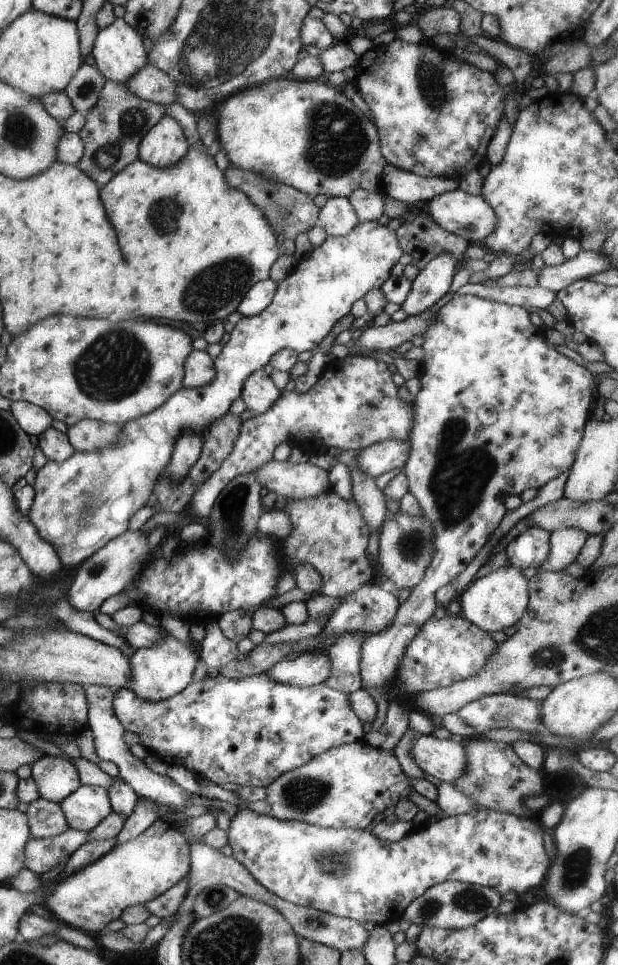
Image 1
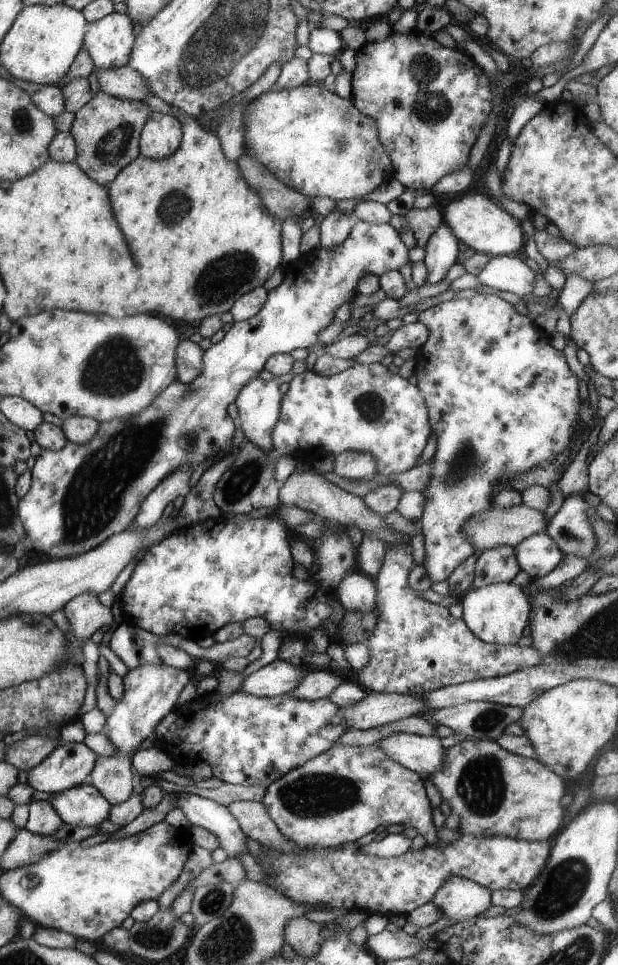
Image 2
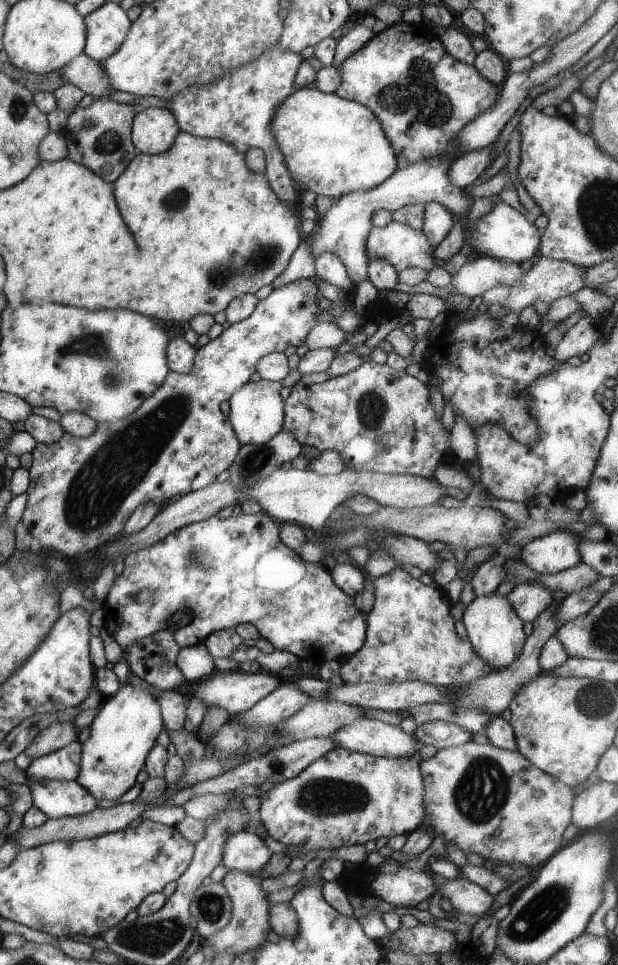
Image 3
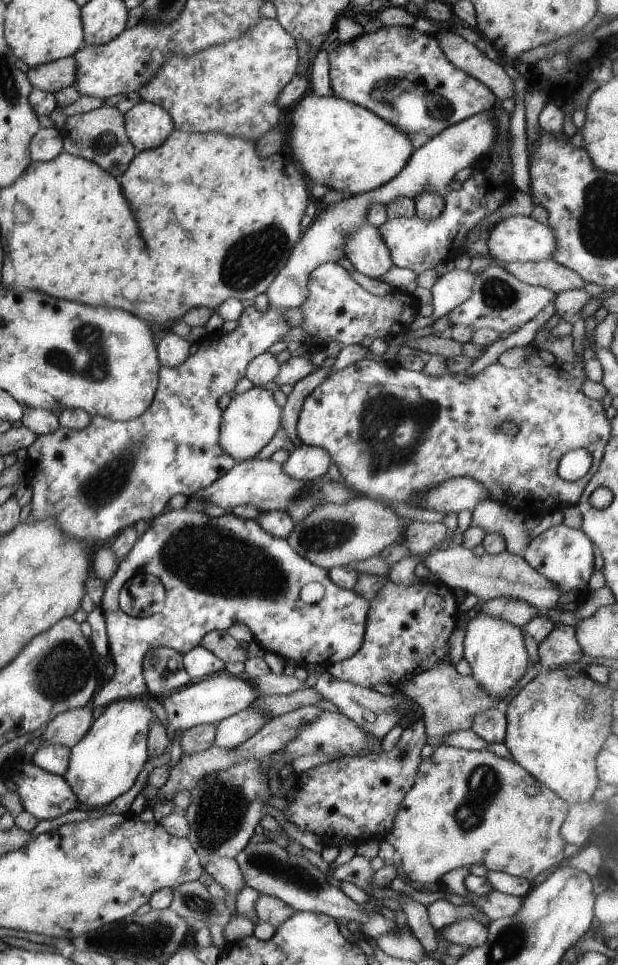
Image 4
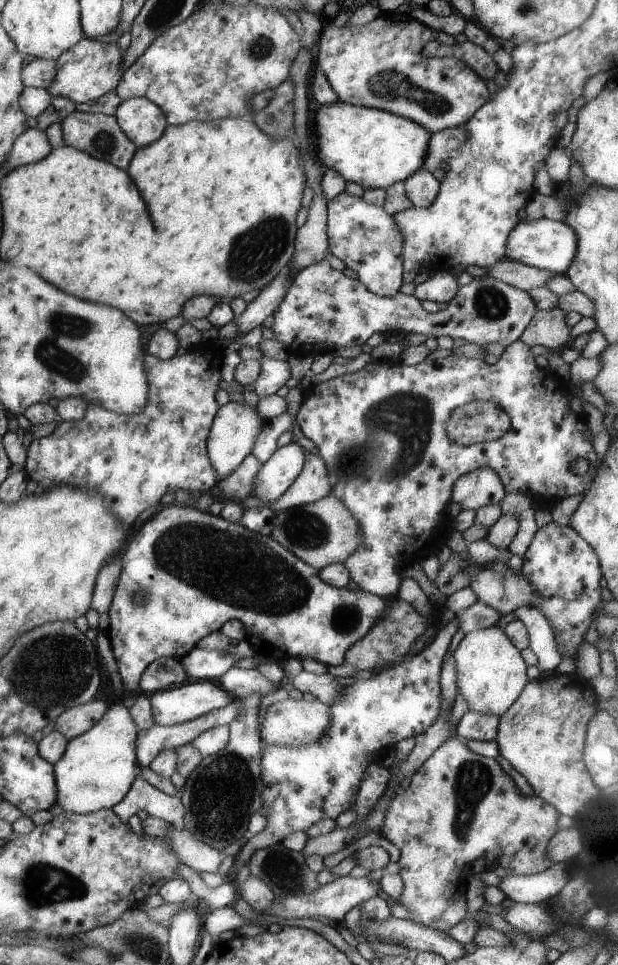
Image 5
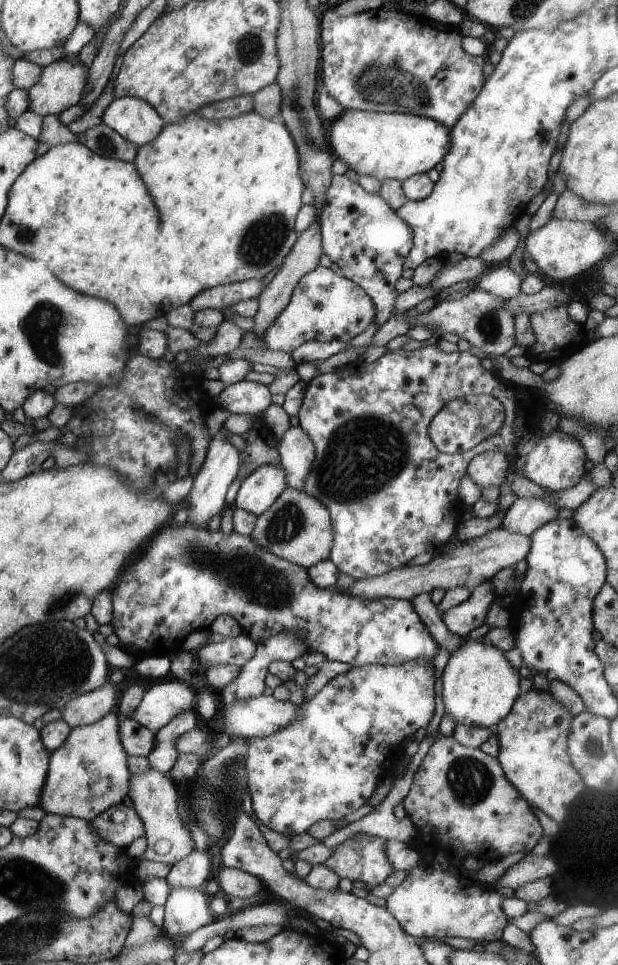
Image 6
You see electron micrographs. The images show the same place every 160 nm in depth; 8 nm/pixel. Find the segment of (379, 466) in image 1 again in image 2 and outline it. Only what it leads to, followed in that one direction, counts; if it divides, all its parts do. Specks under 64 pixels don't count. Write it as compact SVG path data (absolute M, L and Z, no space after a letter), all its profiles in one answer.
M343 451L334 456L332 472L351 480L371 479L376 474L376 462L369 453Z

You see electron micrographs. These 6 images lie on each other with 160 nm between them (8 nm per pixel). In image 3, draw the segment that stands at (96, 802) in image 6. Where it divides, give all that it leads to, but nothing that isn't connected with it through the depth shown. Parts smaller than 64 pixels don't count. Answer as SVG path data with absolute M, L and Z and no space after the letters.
M125 683L103 700L90 722L87 740L81 740L77 781L94 799L117 800L133 784L147 753L163 728L156 696L147 689Z

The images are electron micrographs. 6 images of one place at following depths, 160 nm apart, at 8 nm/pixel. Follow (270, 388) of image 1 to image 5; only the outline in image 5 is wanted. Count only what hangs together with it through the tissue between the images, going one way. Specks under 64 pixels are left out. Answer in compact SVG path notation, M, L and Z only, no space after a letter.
M228 402L217 408L206 439L207 458L217 476L217 482L221 482L227 474L232 474L243 458L251 453L255 436L262 431L265 423L265 420L257 416L256 408L245 403Z

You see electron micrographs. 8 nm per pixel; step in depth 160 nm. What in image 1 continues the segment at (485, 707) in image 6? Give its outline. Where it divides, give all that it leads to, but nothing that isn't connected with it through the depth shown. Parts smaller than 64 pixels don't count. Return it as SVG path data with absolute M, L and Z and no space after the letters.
M507 565L471 581L457 600L460 604L459 616L467 622L485 632L501 631L514 625L523 614L528 603L528 580L520 569Z

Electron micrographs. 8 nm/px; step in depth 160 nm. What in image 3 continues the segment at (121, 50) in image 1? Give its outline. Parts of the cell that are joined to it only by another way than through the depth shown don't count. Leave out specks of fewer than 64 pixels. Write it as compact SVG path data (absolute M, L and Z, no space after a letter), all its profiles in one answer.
M111 1L83 17L85 25L84 49L89 58L100 63L109 58L121 46L127 36L131 23L125 11Z

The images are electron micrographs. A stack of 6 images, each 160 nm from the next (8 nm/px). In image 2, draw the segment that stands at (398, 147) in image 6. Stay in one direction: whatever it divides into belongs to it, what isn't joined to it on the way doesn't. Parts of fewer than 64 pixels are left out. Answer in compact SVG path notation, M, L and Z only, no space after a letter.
M307 82L300 84L299 86L289 89L273 90L258 94L255 98L252 98L247 104L243 113L244 118L244 154L248 157L254 158L259 164L262 164L278 181L281 181L283 186L289 187L295 192L301 193L310 200L315 196L328 196L335 202L341 199L357 198L365 196L368 192L371 192L374 188L377 188L382 182L387 181L392 177L392 166L390 158L387 156L385 150L378 141L377 129L373 120L361 114L353 105L349 99L341 98L335 93L328 92L323 87L319 87L318 83Z

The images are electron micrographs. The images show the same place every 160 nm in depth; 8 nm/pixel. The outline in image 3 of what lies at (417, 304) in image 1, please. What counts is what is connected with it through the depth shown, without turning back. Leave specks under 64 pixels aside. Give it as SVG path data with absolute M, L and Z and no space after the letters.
M435 201L424 204L422 233L435 249L453 224L453 216L443 205Z

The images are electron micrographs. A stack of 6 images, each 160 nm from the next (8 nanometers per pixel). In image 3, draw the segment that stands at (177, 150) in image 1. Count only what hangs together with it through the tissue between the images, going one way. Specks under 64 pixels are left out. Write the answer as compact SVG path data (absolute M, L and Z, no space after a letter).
M149 107L133 115L130 139L137 152L156 155L173 144L179 131L173 113L167 109Z

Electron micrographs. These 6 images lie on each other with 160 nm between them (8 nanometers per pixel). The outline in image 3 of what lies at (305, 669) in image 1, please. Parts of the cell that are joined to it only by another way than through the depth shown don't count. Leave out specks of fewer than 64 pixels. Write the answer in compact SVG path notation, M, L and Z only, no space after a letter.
M235 669L228 672L215 671L197 686L197 696L208 706L225 709L230 715L251 708L256 702L273 692L282 682L277 674L267 671L244 673Z

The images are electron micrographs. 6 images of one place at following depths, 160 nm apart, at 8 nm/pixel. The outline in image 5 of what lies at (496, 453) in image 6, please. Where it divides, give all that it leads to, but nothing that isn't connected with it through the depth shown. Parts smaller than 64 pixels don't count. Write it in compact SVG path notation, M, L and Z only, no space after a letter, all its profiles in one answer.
M481 466L457 478L451 488L450 502L460 509L475 511L487 504L498 504L505 492L497 472Z

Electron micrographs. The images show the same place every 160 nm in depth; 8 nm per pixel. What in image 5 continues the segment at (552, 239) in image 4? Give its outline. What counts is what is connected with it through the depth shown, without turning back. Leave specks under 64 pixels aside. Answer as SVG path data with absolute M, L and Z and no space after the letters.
M550 219L519 221L509 232L505 242L504 257L521 264L533 266L541 270L549 270L551 274L564 274L569 268L573 254L577 252L577 234L565 222Z

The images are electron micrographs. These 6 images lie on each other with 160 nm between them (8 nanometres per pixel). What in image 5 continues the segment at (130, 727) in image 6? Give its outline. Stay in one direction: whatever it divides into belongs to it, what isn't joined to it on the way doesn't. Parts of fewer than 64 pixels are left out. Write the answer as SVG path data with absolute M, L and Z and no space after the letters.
M232 699L222 708L211 710L189 722L174 726L151 724L147 730L137 730L134 751L136 762L140 766L148 766L161 750L177 749L205 730L229 724L237 716L237 712L239 712L239 702L237 699Z

